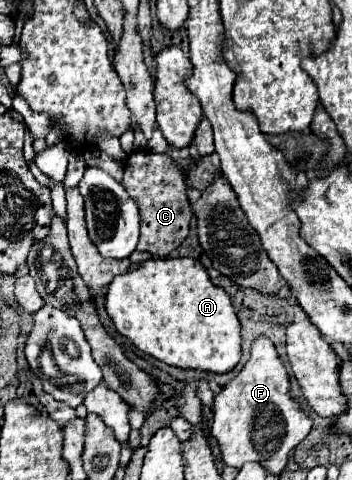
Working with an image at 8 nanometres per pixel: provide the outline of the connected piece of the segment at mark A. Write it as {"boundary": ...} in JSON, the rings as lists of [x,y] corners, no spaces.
{"boundary":[[[148,259],[138,267],[116,275],[106,285],[106,311],[120,335],[128,337],[144,353],[176,367],[226,373],[240,361],[240,323],[224,289],[216,287],[204,267],[186,259]]]}

